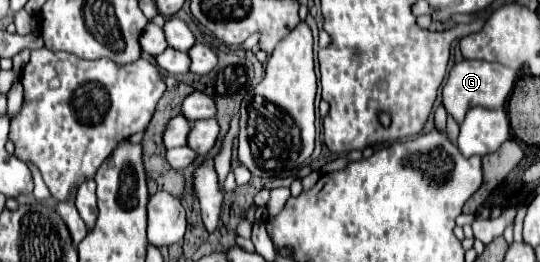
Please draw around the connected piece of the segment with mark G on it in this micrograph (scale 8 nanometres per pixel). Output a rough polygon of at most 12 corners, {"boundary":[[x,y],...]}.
{"boundary":[[460,61],[442,105],[462,123],[472,107],[502,109],[516,81],[510,67]]}

